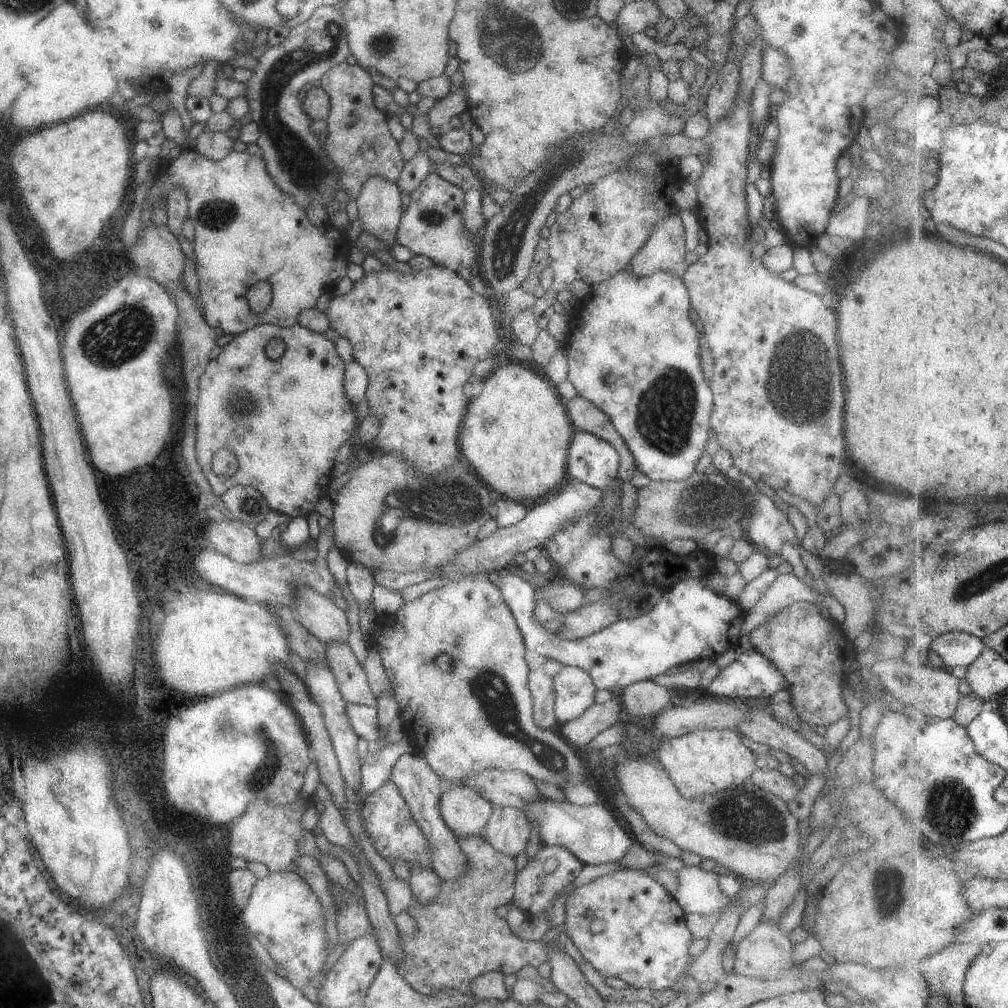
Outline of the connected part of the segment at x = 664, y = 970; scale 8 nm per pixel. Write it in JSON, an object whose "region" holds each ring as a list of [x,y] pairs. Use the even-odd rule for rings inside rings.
{"region":[[[633,869],[615,870],[575,888],[565,898],[564,934],[571,940],[585,963],[590,964],[601,976],[618,978],[633,988],[665,991],[683,976],[685,968],[692,961],[687,958],[691,934],[685,926],[685,915],[677,902],[655,880],[643,871]],[[592,920],[603,920],[604,928],[592,933],[589,925]]]}

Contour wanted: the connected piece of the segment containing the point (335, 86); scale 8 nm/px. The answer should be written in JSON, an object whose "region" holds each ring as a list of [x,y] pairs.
{"region":[[[341,62],[335,64],[333,68],[329,68],[318,80],[321,85],[320,88],[327,94],[330,103],[329,112],[327,118],[325,118],[327,123],[324,130],[325,143],[322,146],[325,148],[329,160],[333,162],[333,166],[337,168],[337,180],[339,180],[344,200],[354,200],[357,197],[357,192],[361,190],[361,186],[365,184],[365,180],[371,178],[371,176],[379,176],[379,178],[395,184],[405,161],[401,157],[398,142],[391,137],[389,128],[387,128],[387,114],[377,110],[372,102],[374,83],[369,73],[356,64],[351,66],[351,64]]]}

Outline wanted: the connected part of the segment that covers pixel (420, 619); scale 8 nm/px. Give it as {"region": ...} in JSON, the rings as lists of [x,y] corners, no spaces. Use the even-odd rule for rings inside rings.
{"region":[[[481,577],[479,578],[460,578],[455,582],[448,582],[445,586],[437,588],[435,590],[429,590],[425,592],[419,598],[415,598],[409,602],[405,602],[401,608],[397,608],[397,612],[394,613],[395,618],[391,622],[391,636],[387,638],[379,638],[379,645],[374,646],[379,648],[379,654],[381,654],[381,666],[385,672],[388,684],[390,685],[393,697],[397,704],[396,717],[402,723],[402,730],[404,737],[409,740],[409,746],[412,748],[412,752],[415,752],[427,767],[444,785],[455,786],[461,785],[461,780],[465,776],[473,776],[475,772],[481,772],[481,770],[487,770],[487,768],[499,768],[501,770],[517,770],[523,772],[526,776],[529,776],[533,780],[552,784],[560,790],[563,790],[567,784],[584,784],[588,786],[587,772],[584,772],[584,766],[580,761],[577,752],[574,752],[574,747],[568,744],[559,735],[553,734],[551,730],[541,730],[533,724],[532,718],[532,701],[529,690],[526,684],[526,675],[528,672],[527,664],[525,662],[524,645],[521,634],[516,626],[516,621],[509,613],[505,602],[501,600],[499,596],[499,590],[495,588],[492,582],[487,582]],[[437,654],[447,654],[449,660],[451,660],[451,666],[447,672],[439,670],[432,664],[433,658]]]}

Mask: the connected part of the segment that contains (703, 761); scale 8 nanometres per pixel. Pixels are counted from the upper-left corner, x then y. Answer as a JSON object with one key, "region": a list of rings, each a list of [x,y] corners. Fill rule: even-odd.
{"region":[[[701,728],[682,736],[663,736],[659,742],[657,761],[676,790],[685,799],[697,798],[699,794],[715,794],[733,786],[739,786],[755,770],[750,752],[741,743],[734,729]]]}

